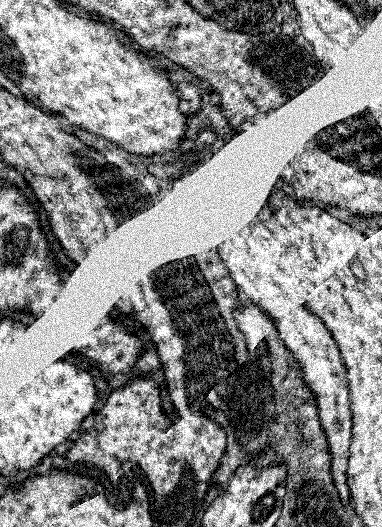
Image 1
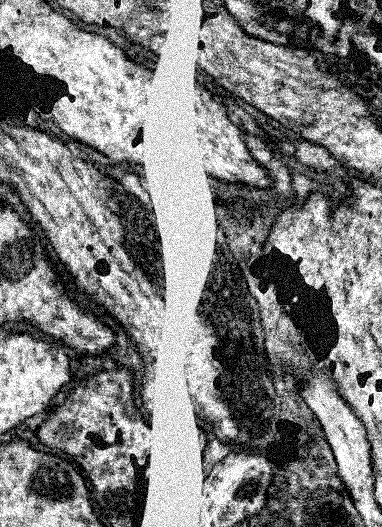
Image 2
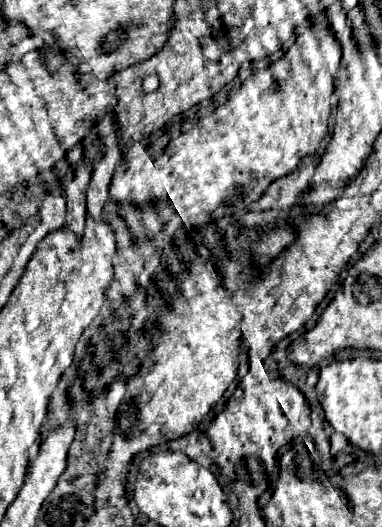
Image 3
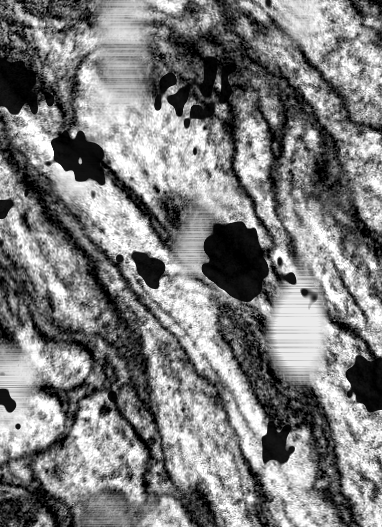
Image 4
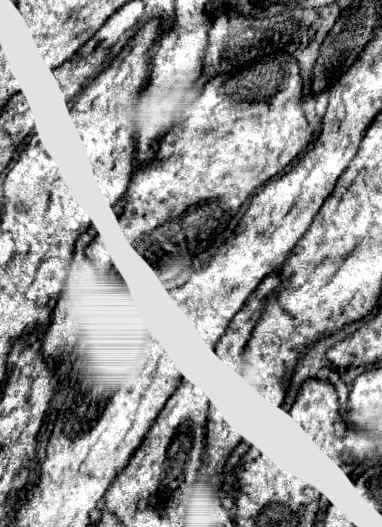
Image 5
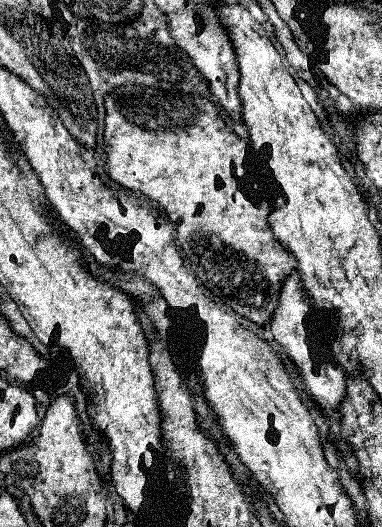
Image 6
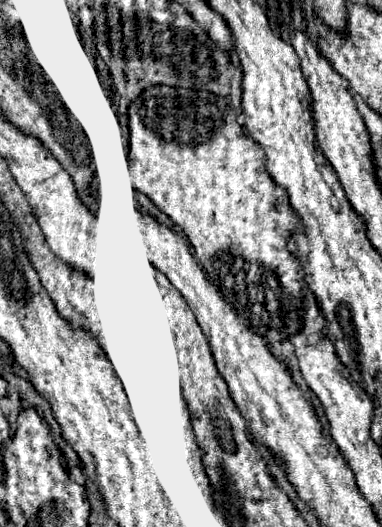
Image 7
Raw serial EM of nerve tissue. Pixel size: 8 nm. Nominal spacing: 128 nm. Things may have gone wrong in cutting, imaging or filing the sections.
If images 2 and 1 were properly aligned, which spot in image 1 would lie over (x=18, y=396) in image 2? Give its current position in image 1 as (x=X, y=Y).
(x=41, y=429)

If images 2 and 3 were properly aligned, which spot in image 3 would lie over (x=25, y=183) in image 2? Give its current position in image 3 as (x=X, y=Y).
(x=345, y=216)

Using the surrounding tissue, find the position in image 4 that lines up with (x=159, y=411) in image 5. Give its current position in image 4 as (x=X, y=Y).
(x=199, y=389)

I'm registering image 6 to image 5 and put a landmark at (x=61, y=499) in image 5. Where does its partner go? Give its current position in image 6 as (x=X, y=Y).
(x=300, y=483)

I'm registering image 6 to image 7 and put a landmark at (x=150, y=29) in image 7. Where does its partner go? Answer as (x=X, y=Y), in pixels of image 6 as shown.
(x=126, y=40)

